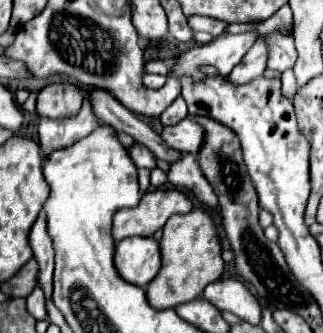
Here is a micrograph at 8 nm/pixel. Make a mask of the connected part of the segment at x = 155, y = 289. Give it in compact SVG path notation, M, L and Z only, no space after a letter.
M192 209L184 215L174 215L164 227L164 235L160 239L162 245L162 269L158 277L146 287L146 297L156 309L176 307L180 303L194 301L202 295L208 283L220 279L224 271L222 259L222 243L218 237L218 229L214 217L208 209Z

